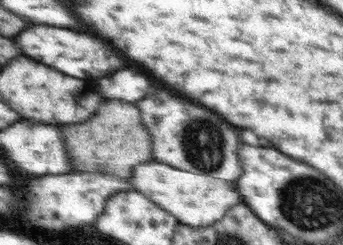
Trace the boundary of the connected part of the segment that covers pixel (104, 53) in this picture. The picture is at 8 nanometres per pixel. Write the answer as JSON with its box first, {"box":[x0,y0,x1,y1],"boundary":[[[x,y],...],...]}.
{"box":[16,24,126,78],"boundary":[[[34,24],[20,32],[16,36],[16,42],[20,42],[20,48],[26,56],[30,56],[36,62],[44,62],[46,66],[52,66],[60,70],[62,74],[72,74],[74,78],[104,78],[112,72],[124,68],[126,60],[104,40],[84,34],[84,32],[72,32],[68,28],[54,28],[44,24]]]}

